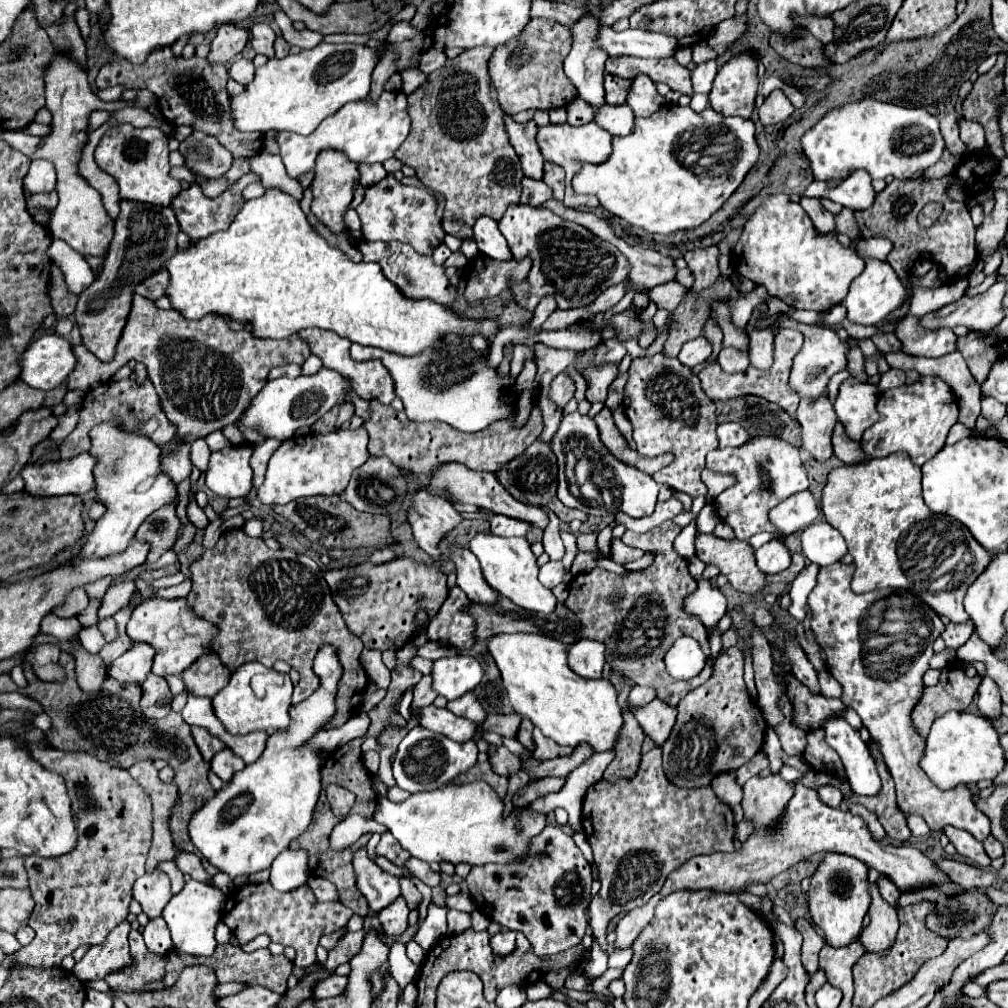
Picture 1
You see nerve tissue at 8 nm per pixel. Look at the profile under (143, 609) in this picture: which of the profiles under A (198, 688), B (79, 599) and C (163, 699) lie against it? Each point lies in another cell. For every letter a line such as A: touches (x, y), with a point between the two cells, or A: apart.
A: touches (195, 661)
B: apart
C: touches (157, 675)

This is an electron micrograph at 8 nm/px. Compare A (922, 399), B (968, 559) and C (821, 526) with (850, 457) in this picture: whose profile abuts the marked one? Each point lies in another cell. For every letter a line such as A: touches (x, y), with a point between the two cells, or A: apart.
A: touches (862, 450)
B: touches (856, 463)
C: apart

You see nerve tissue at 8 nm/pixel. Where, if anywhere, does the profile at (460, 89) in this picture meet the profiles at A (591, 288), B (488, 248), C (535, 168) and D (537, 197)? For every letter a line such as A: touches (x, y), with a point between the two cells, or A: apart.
A: touches (506, 209)
B: touches (479, 217)
C: touches (511, 145)
D: touches (520, 189)

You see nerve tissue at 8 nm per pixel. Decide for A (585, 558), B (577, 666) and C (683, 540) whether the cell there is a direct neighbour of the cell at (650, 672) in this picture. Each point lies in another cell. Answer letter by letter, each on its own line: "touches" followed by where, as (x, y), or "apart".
A: touches (583, 571)
B: touches (598, 641)
C: touches (674, 548)

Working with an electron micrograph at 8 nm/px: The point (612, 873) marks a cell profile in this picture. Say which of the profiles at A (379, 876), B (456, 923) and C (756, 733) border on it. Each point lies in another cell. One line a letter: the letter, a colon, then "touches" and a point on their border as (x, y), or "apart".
A: apart
B: apart
C: touches (670, 781)

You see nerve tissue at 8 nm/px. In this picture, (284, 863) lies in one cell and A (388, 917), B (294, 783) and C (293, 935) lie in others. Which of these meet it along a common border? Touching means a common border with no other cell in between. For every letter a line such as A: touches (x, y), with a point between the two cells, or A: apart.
A: apart
B: touches (278, 855)
C: touches (284, 891)

